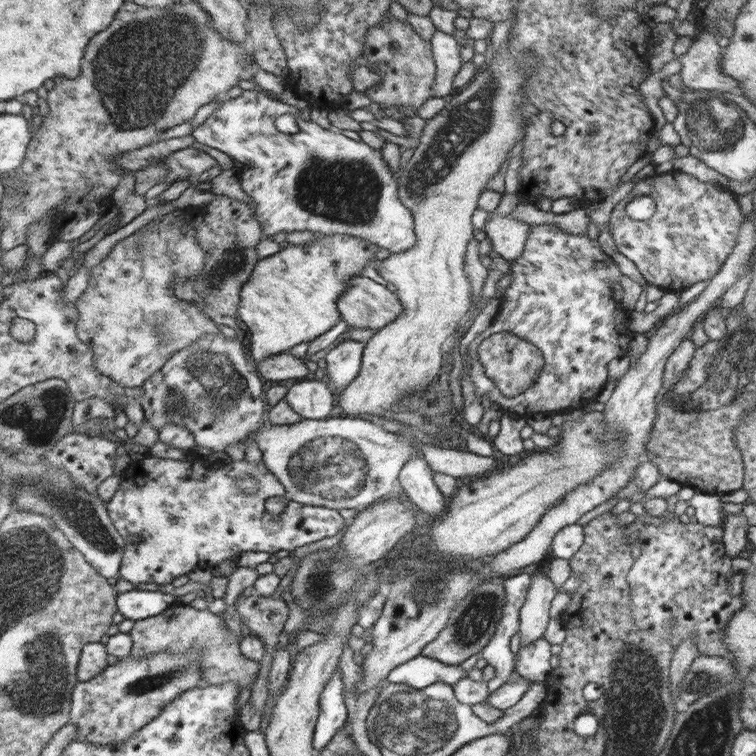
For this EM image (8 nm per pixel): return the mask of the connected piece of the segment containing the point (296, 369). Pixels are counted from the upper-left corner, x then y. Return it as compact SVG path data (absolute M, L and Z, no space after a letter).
M290 353L276 354L258 362L260 375L273 381L284 381L290 378L304 378L308 374L306 364Z

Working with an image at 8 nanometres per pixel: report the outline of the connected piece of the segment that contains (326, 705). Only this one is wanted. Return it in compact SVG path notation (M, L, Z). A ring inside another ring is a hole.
M341 669L332 673L332 679L322 694L322 714L315 725L314 746L317 751L324 749L338 734L348 719L347 703L344 700L344 680Z

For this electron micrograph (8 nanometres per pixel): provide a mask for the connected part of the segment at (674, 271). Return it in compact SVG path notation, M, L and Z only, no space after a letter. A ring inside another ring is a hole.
M672 170L651 175L636 183L632 191L613 208L609 219L609 231L612 232L618 252L636 264L649 285L658 285L665 291L679 292L696 282L712 279L719 272L731 255L732 248L735 248L738 228L743 222L744 216L730 190L726 192L718 185L701 181L698 177L682 171ZM638 195L654 197L656 212L648 220L632 220L626 212L626 205Z

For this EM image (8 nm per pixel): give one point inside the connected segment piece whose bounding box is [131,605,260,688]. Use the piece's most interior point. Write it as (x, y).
(180, 629)

